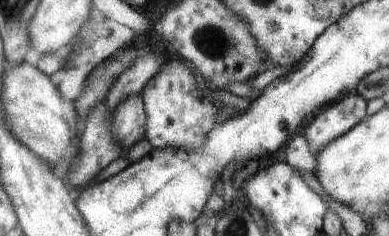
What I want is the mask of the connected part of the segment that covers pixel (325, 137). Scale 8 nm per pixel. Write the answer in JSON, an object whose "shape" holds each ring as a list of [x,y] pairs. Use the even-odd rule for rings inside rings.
{"shape":[[[350,92],[337,102],[322,108],[305,129],[305,140],[313,154],[320,151],[345,131],[356,126],[365,116],[367,101],[357,92]]]}

